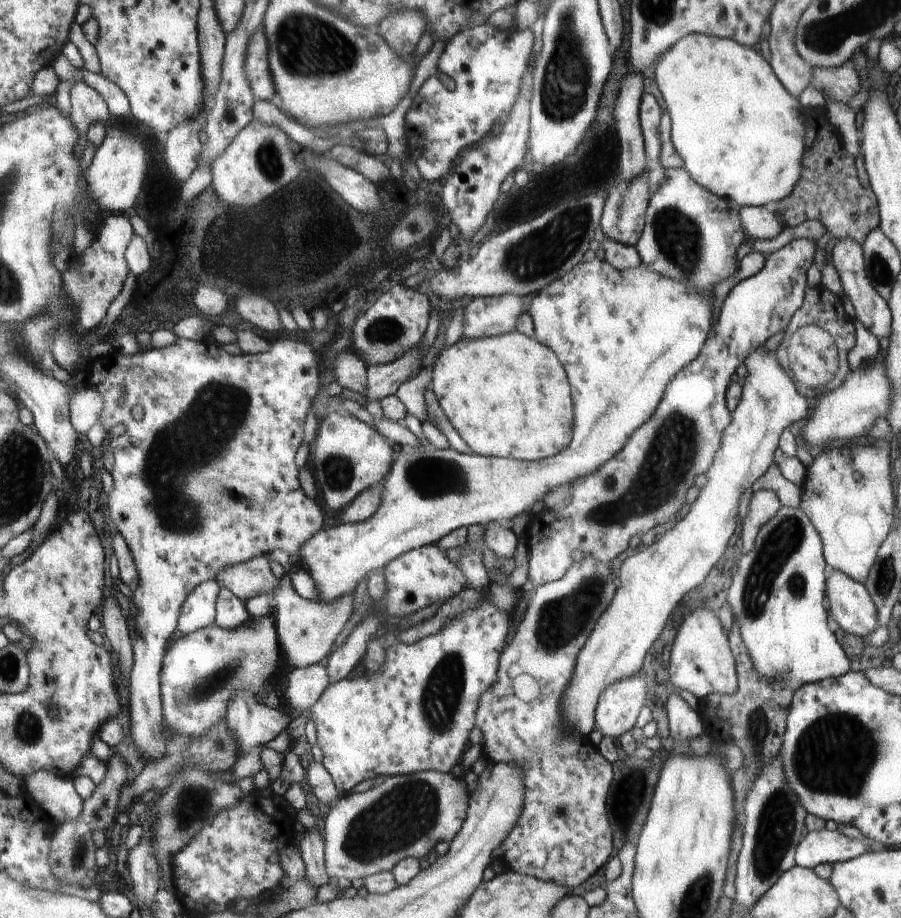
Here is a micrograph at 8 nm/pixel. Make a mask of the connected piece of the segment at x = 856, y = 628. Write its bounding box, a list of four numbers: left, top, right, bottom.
[827,570,878,638]

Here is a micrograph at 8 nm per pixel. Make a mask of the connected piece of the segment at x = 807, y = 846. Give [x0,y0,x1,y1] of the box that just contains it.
[795,828,870,869]

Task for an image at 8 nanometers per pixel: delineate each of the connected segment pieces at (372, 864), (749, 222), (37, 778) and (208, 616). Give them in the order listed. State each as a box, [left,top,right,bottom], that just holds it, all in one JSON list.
[[321,772,470,880],[740,207,785,240],[25,770,85,824],[179,581,222,636]]

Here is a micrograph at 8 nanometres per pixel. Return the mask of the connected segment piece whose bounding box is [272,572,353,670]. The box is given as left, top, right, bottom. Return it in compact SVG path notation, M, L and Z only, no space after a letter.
M288 572L272 588L272 599L280 644L283 644L285 659L293 670L318 664L333 651L334 640L348 622L353 608L353 594L342 596L340 600L334 600L330 604L302 598L291 586L291 575Z

